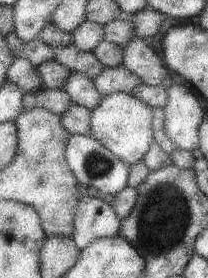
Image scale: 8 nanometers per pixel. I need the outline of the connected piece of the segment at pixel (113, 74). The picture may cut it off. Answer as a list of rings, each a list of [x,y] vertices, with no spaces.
[[[123,65],[116,68],[105,68],[93,81],[103,96],[115,92],[133,94],[135,89],[142,85],[142,78],[131,73]]]

